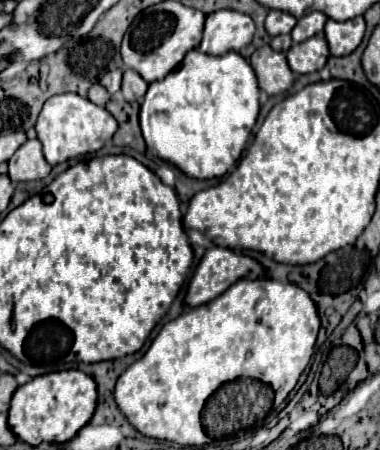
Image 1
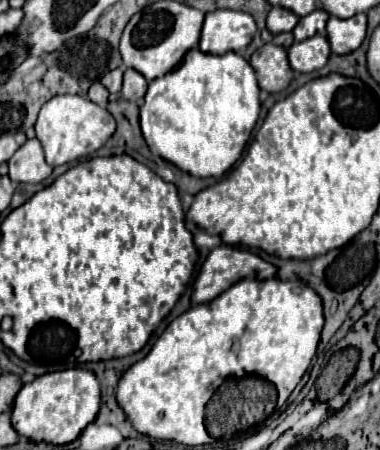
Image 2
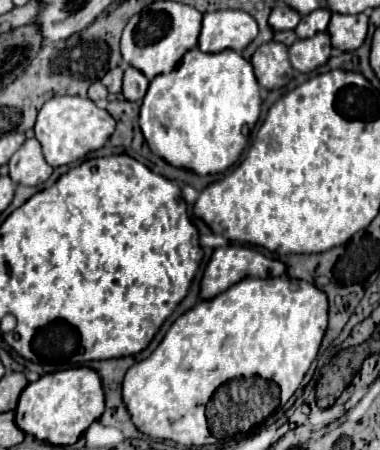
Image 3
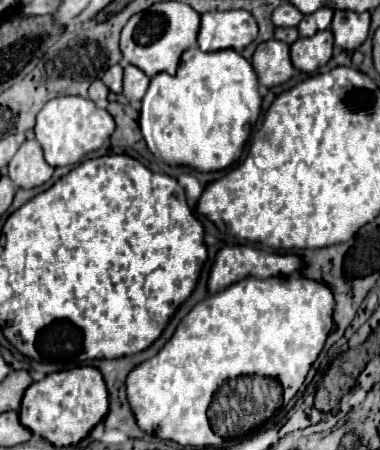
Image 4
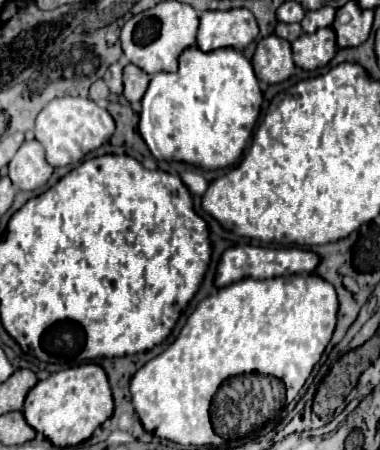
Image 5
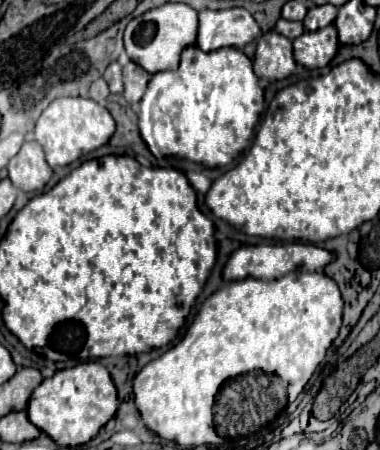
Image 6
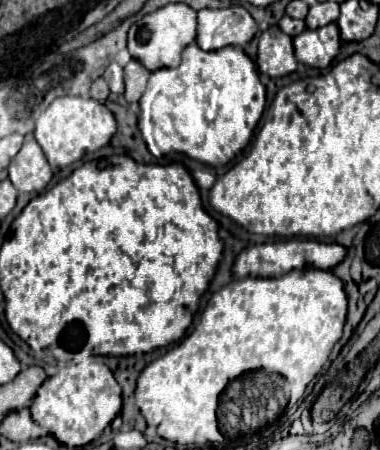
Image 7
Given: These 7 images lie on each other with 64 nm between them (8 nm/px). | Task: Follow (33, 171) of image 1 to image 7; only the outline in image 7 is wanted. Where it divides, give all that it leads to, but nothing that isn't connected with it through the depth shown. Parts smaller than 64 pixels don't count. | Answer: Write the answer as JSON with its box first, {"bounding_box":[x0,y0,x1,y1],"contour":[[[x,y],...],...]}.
{"bounding_box":[8,140,52,192],"contour":[[[36,140],[24,142],[20,152],[8,166],[10,182],[20,192],[40,192],[52,180],[52,168],[48,160],[44,160],[42,148]]]}

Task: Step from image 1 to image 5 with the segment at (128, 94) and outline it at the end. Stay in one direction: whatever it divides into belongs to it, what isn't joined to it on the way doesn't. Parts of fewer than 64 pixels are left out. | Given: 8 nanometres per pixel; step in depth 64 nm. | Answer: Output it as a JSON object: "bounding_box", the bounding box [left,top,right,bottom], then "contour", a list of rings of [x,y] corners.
{"bounding_box":[124,64,150,104],"contour":[[[128,64],[124,68],[124,98],[130,104],[140,102],[148,88],[148,82],[150,82],[150,76],[144,70],[140,70],[134,64]]]}

